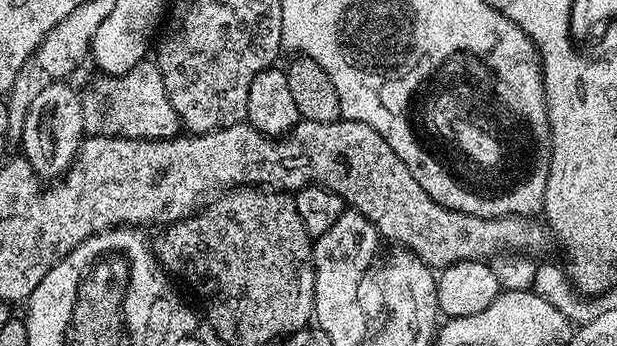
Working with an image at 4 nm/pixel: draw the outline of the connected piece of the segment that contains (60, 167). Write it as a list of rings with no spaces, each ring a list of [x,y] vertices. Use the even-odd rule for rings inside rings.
[[[67,81],[50,83],[34,98],[26,112],[23,132],[18,139],[24,145],[22,156],[42,180],[56,180],[68,173],[80,143],[84,141],[84,121],[80,94],[68,87]]]

